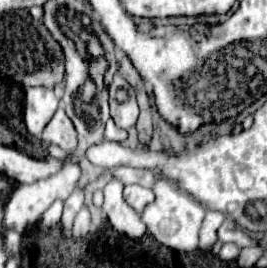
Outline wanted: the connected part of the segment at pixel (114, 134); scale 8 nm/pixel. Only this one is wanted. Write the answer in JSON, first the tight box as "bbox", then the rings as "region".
{"bbox":[105,119,127,141],"region":[[[109,119],[109,121],[107,121],[107,127],[105,127],[105,139],[107,139],[107,141],[123,141],[125,137],[127,137],[127,131],[119,129],[119,127],[113,123],[113,119]]]}

